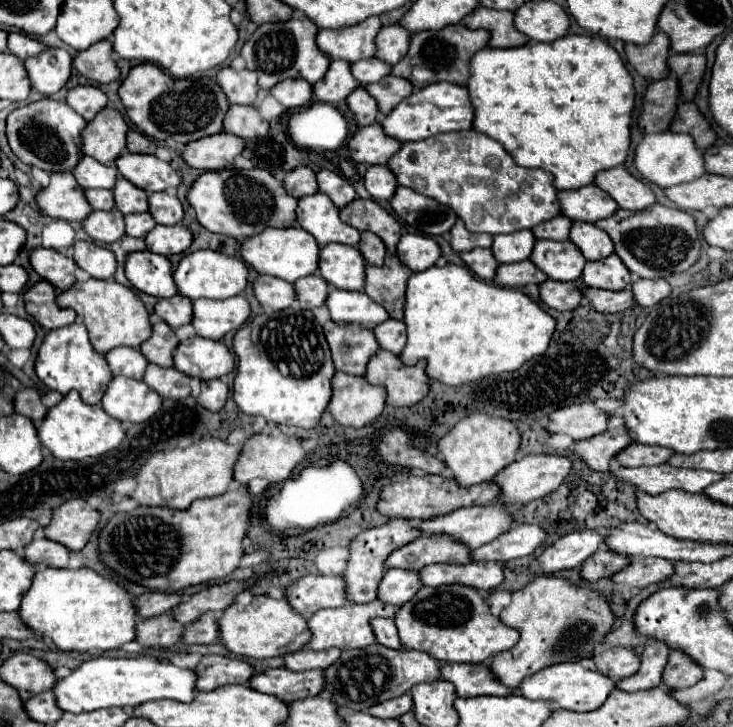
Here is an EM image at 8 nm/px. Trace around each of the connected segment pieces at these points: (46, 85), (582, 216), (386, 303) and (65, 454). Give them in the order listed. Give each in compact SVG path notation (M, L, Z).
M46 49L24 61L32 89L42 95L54 95L60 91L72 71L72 57L64 49Z
M586 185L576 191L558 191L560 213L572 221L596 223L610 217L618 205L596 185Z
M386 257L382 267L366 267L364 291L374 303L382 305L392 319L402 319L408 277L410 273L398 263L398 257Z
M70 391L56 407L46 413L42 423L36 427L36 433L40 443L50 449L50 453L60 461L82 461L88 457L98 457L116 449L126 435L124 427L118 425L114 417L106 415L100 405L82 403L76 391Z

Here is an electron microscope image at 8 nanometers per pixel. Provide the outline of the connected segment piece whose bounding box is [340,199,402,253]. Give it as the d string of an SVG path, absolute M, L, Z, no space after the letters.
M354 199L340 209L340 219L358 231L370 231L378 235L390 253L396 251L400 239L400 223L386 209L372 199Z

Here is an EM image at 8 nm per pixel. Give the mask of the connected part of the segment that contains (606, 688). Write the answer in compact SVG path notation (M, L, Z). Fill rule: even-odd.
M558 663L550 665L536 675L526 677L520 683L520 695L526 695L528 699L550 699L556 703L560 709L570 709L570 711L594 711L598 709L610 691L614 689L616 681L602 675L600 671L590 671L584 669L580 663Z

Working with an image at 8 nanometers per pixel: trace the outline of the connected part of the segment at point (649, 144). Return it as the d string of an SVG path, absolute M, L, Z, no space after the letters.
M672 131L644 135L644 139L636 147L634 165L646 181L650 181L658 187L686 183L686 181L692 181L706 173L704 163L702 163L702 151L694 145L694 139L686 133L672 133Z

